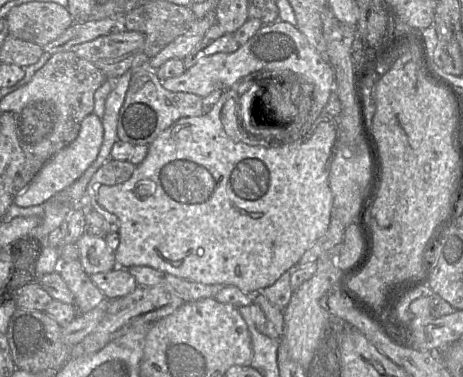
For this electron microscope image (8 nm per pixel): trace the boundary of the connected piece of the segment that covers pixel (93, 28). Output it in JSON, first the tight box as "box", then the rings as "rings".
{"box":[44,18,122,54],"rings":[[[105,18],[85,23],[73,23],[58,39],[45,45],[44,52],[56,54],[70,51],[73,46],[92,41],[121,28],[122,18]]]}

